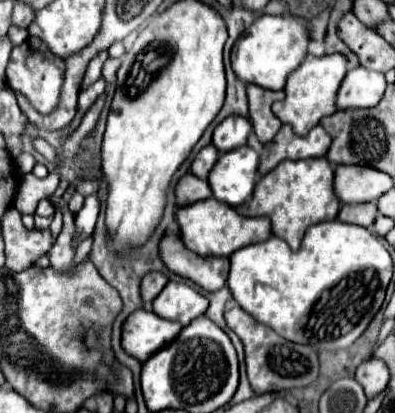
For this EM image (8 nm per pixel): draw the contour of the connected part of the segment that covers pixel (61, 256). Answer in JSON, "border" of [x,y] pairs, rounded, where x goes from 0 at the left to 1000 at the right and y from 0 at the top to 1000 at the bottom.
{"border":[[[162,516],[162,550],[142,579],[142,588],[132,593],[122,622],[127,622],[127,642],[147,656],[177,656],[177,637],[187,627],[187,598],[182,598],[182,574],[187,574],[187,521],[182,516]]]}

